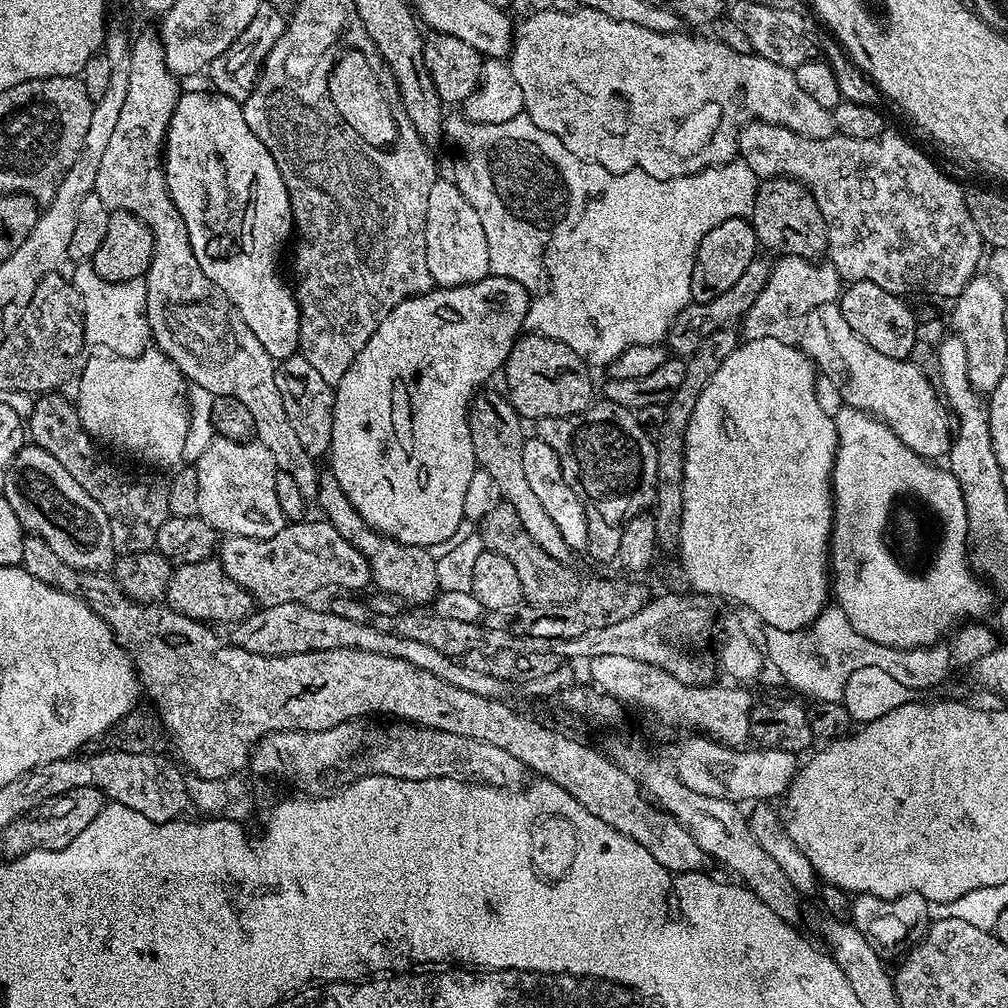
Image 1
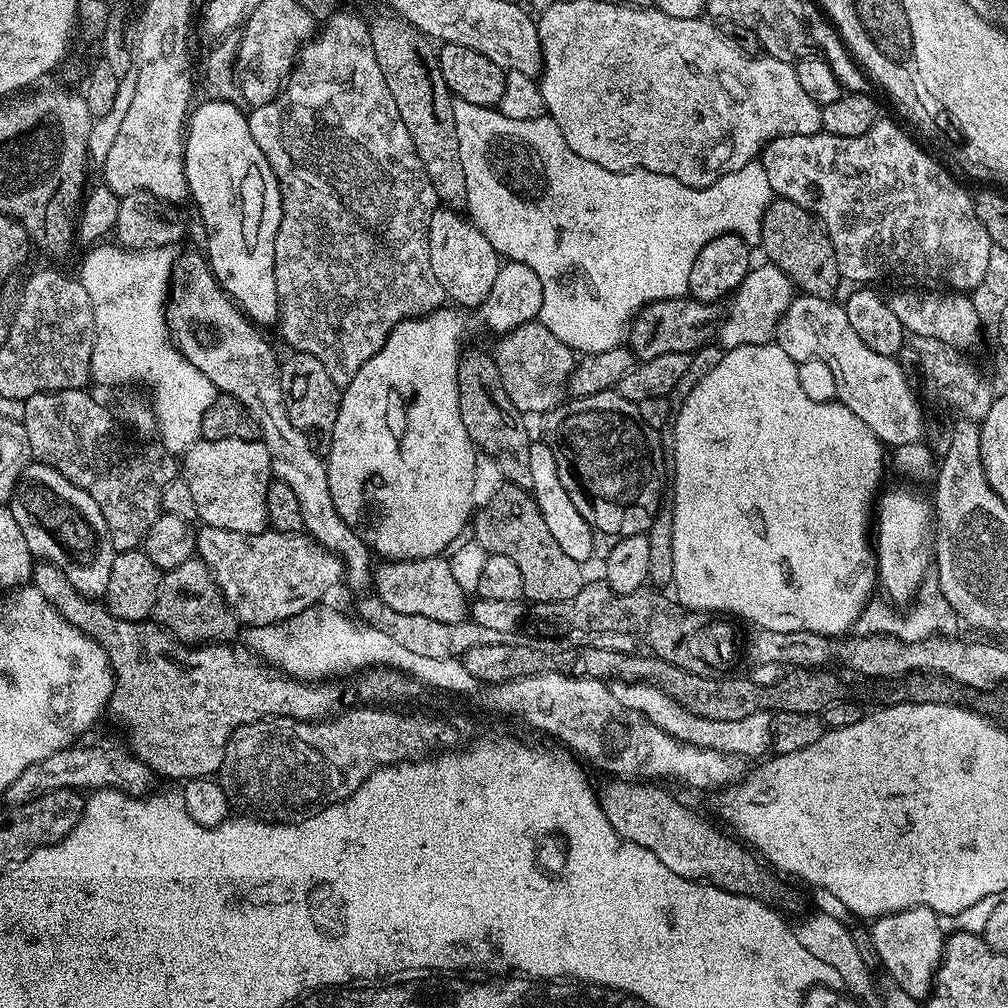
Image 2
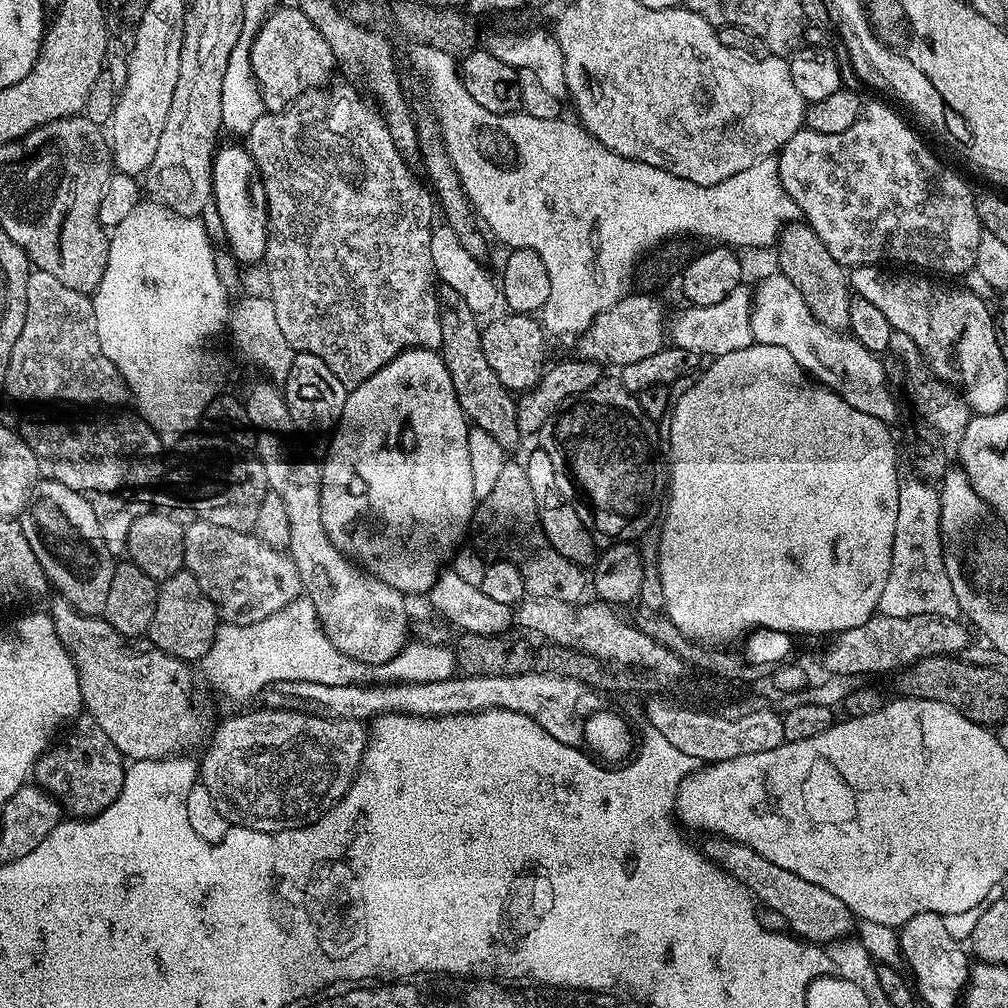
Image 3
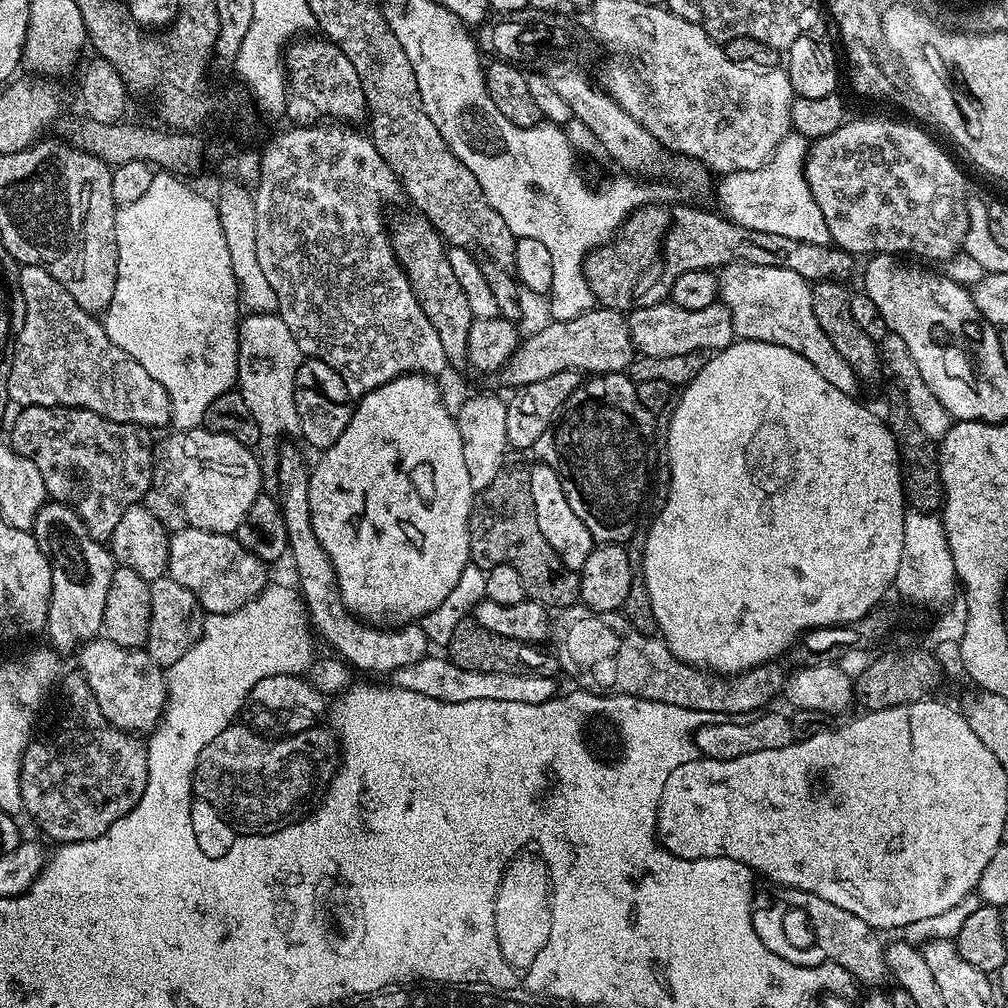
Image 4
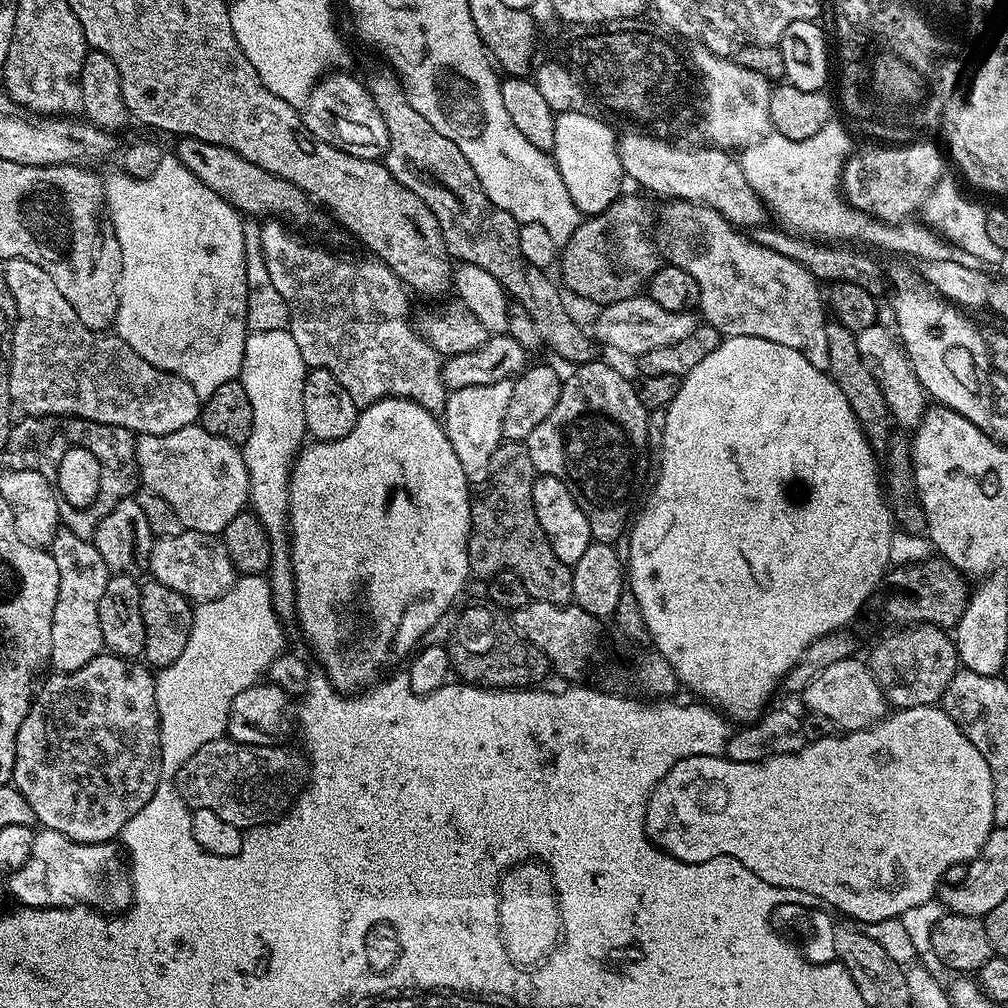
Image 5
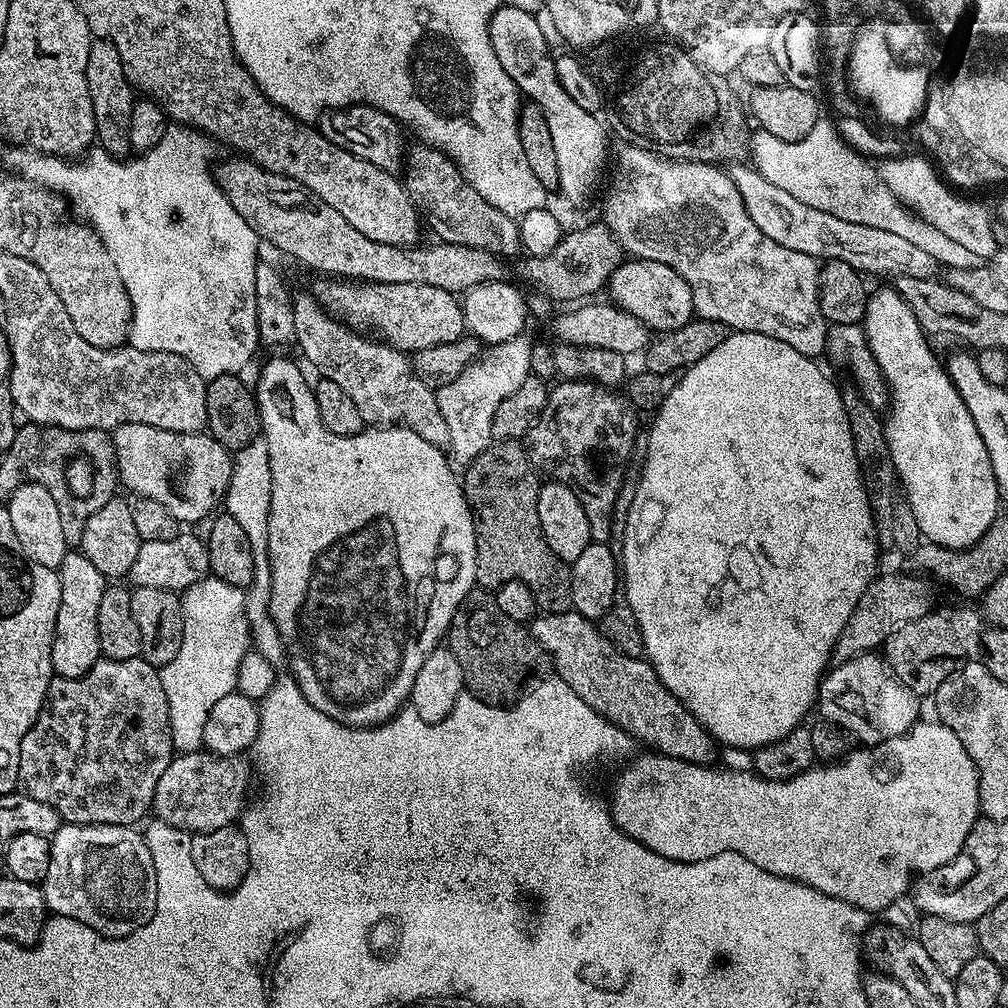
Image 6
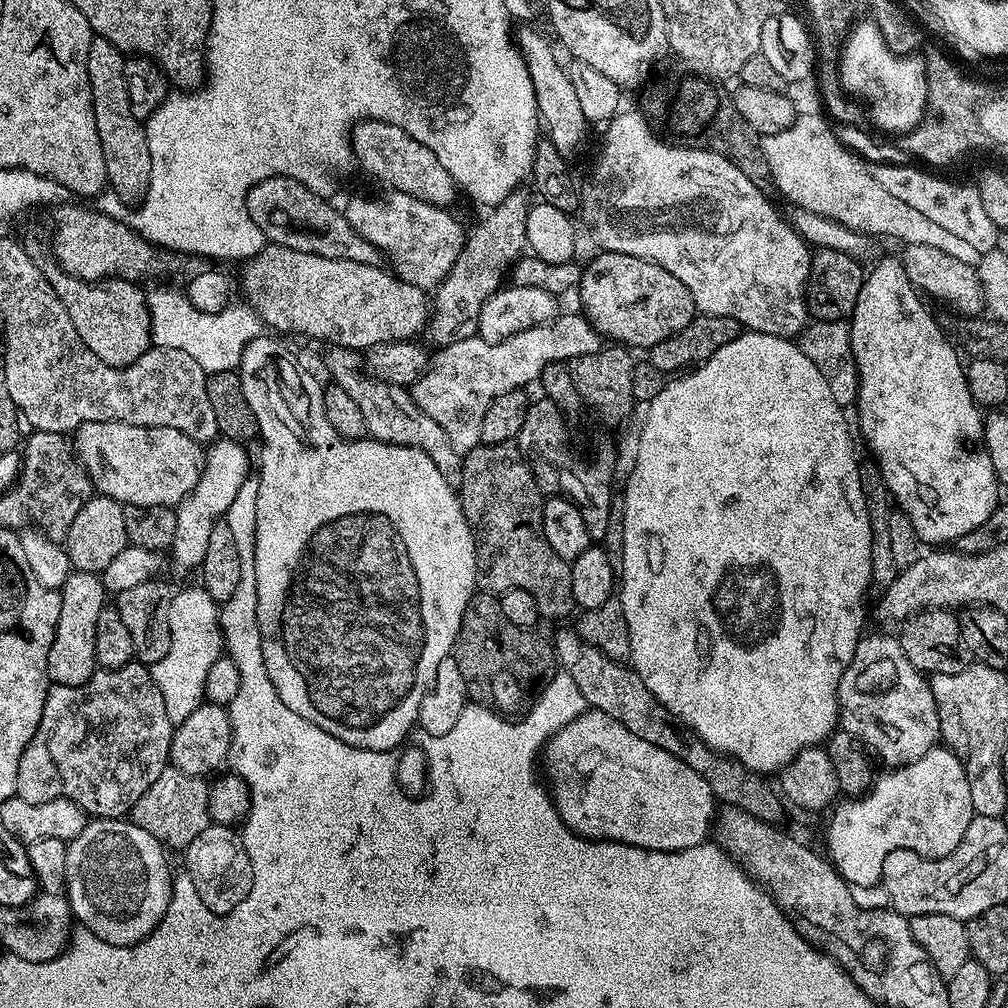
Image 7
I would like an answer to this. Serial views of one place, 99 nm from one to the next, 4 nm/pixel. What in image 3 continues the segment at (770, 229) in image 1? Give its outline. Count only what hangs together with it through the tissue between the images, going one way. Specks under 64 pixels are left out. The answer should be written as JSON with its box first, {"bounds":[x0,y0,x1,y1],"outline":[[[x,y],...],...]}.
{"bounds":[774,226,854,330],"outline":[[[785,226],[776,238],[774,251],[776,260],[780,263],[779,275],[790,278],[790,282],[798,286],[802,302],[810,306],[816,321],[833,330],[847,329],[850,302],[854,295],[849,284],[849,269],[837,262],[830,250],[826,250],[822,238],[818,238],[818,234],[814,234],[814,230],[807,226]]]}

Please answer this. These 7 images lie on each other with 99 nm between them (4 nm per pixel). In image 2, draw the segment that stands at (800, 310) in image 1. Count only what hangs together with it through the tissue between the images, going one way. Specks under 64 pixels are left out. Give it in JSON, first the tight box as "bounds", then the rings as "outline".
{"bounds":[718,262,794,350],"outline":[[[761,262],[757,268],[756,265],[749,267],[746,278],[731,297],[730,303],[732,305],[726,308],[726,315],[720,321],[718,329],[719,347],[727,350],[738,346],[758,346],[759,344],[773,343],[776,328],[780,324],[780,319],[786,314],[792,299],[794,299],[794,285],[791,278],[782,274],[782,270],[778,270],[773,264],[767,262]]]}

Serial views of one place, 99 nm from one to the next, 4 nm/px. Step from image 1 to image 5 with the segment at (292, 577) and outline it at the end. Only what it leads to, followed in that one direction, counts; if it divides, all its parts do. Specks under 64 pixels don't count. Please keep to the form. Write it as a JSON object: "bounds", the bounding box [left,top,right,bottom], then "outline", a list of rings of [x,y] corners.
{"bounds":[146,530,238,602],"outline":[[[187,530],[159,537],[152,545],[146,568],[152,571],[149,572],[151,579],[162,582],[162,586],[170,586],[170,590],[178,590],[178,594],[192,602],[218,598],[229,592],[238,579],[236,568],[219,539]]]}

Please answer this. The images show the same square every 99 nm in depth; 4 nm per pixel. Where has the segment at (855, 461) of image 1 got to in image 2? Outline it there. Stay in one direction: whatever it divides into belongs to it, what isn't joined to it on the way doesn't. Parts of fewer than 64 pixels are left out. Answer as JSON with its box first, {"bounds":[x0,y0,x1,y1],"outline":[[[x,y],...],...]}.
{"bounds":[874,487,934,601],"outline":[[[915,487],[888,488],[879,493],[874,508],[874,551],[878,584],[889,601],[908,600],[921,591],[920,583],[934,564],[934,504]]]}

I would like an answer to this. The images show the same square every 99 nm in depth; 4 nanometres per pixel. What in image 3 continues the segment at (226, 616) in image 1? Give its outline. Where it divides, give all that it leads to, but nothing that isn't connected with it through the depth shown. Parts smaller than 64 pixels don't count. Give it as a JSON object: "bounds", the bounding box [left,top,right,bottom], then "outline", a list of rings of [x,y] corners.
{"bounds":[150,570,218,662],"outline":[[[187,570],[175,572],[169,580],[163,581],[159,585],[156,593],[156,609],[150,629],[150,639],[164,652],[169,652],[171,656],[176,656],[185,662],[203,661],[204,655],[212,649],[212,643],[218,631],[218,609],[209,596],[198,586],[196,579]]]}

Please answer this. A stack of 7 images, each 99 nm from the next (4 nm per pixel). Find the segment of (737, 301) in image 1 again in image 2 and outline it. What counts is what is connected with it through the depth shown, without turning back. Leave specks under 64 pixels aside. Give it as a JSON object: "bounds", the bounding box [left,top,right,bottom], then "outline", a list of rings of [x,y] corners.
{"bounds":[630,295,722,361],"outline":[[[687,295],[647,304],[637,312],[636,319],[630,325],[630,347],[637,361],[658,358],[658,354],[697,352],[717,335],[722,319],[720,307],[719,303],[703,304],[701,300],[691,299]]]}

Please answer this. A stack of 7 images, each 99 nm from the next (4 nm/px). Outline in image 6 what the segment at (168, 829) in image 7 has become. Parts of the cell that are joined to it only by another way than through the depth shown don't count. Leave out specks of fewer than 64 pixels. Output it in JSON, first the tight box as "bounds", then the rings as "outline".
{"bounds":[151,750,250,834],"outline":[[[207,750],[181,751],[173,755],[170,766],[166,766],[162,778],[158,778],[158,790],[154,790],[151,811],[155,819],[189,834],[213,832],[235,825],[249,799],[250,768],[242,761],[235,756],[214,756]]]}

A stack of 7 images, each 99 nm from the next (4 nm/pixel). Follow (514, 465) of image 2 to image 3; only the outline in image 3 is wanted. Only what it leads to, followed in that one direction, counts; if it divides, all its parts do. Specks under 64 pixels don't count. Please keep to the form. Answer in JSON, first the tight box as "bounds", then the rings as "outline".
{"bounds":[438,287,522,450],"outline":[[[441,287],[438,295],[442,305],[442,342],[438,351],[450,374],[458,406],[462,406],[469,421],[475,427],[486,430],[486,434],[490,434],[490,438],[494,438],[498,446],[505,450],[518,447],[522,443],[522,437],[518,430],[517,397],[506,386],[502,386],[502,382],[498,382],[498,374],[494,374],[494,370],[490,370],[490,362],[486,362],[486,354],[482,351],[480,341],[482,328],[479,323],[476,325],[478,314],[470,310],[466,302],[462,302],[462,298],[453,288]]]}

